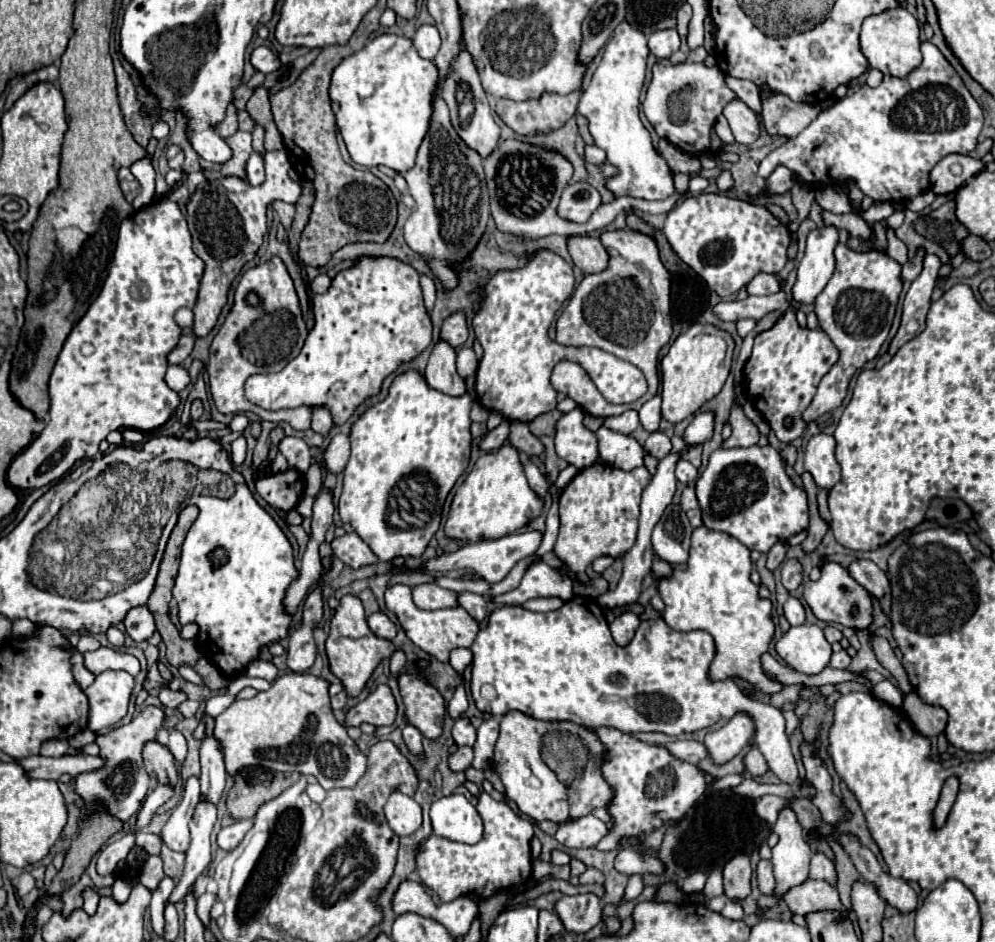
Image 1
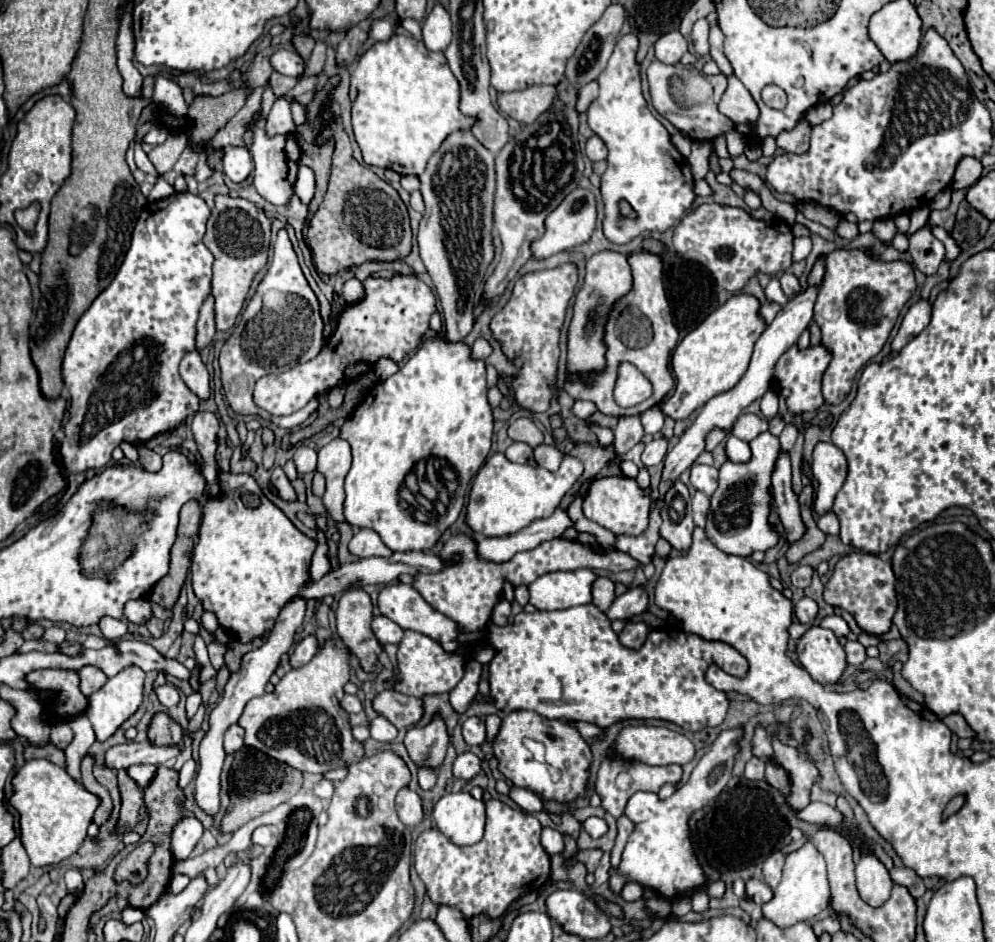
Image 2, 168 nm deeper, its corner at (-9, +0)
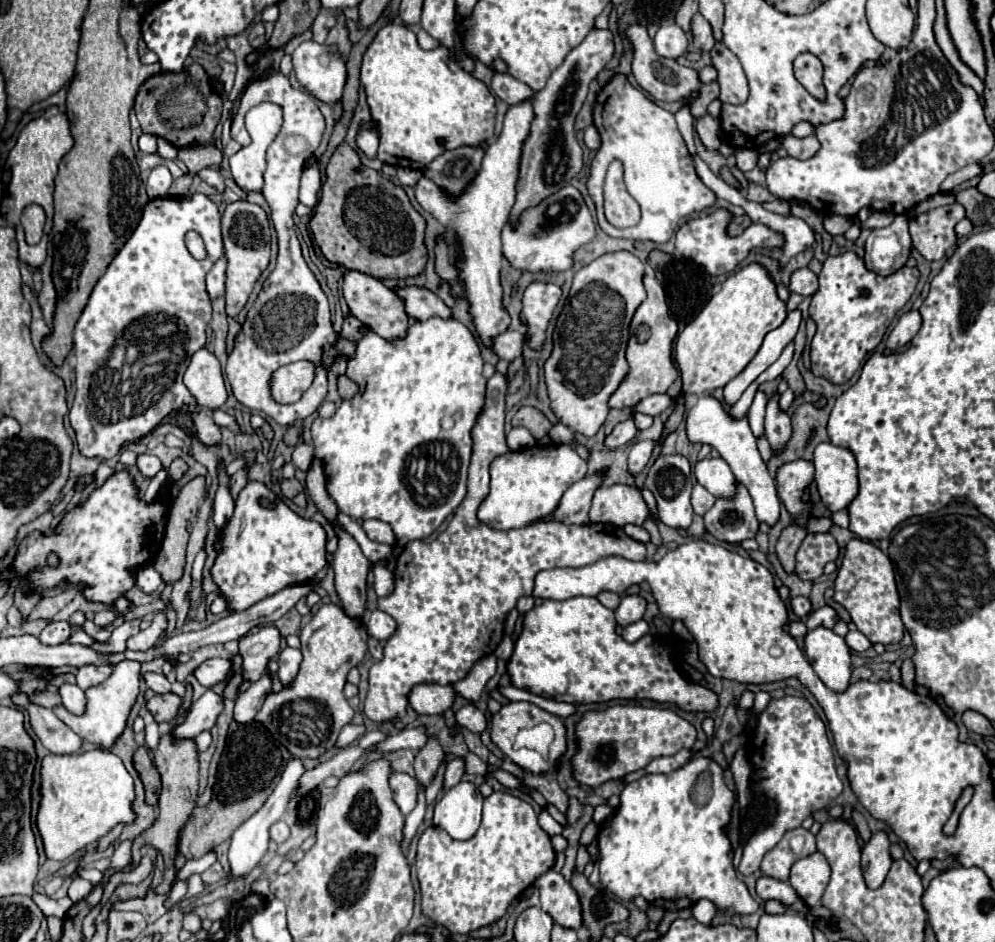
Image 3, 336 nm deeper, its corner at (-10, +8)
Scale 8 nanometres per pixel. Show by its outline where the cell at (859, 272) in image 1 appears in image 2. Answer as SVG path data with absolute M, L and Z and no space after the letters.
M836 249L826 257L826 275L818 289L814 321L822 331L822 345L832 355L822 375L822 395L826 403L838 405L850 393L856 373L884 347L902 307L916 291L916 279L904 261L882 263L858 249Z

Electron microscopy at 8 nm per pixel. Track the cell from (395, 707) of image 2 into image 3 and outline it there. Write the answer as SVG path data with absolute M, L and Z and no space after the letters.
M417 685L407 695L409 707L419 715L445 713L455 699L451 685Z

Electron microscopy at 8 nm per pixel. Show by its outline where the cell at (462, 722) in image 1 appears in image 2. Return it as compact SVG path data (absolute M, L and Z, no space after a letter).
M468 717L462 725L462 735L468 745L482 745L486 741L486 725L480 717Z

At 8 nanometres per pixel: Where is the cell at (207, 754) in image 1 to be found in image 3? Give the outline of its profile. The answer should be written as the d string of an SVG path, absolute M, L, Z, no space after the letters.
M265 675L263 679L259 679L259 683L253 683L243 695L237 697L235 709L233 709L233 719L241 725L249 723L255 717L255 713L259 711L259 707L263 705L263 699L267 697L269 691L271 691L271 679L269 679L269 675Z

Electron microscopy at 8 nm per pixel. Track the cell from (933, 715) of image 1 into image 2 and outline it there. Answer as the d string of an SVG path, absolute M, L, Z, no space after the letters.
M954 713L954 715L948 715L948 717L944 717L942 719L948 727L950 727L950 731L954 731L958 737L968 737L968 739L974 739L976 735L974 735L974 731L972 731L972 727L966 723L966 719L962 717L962 715L958 715L958 713Z

